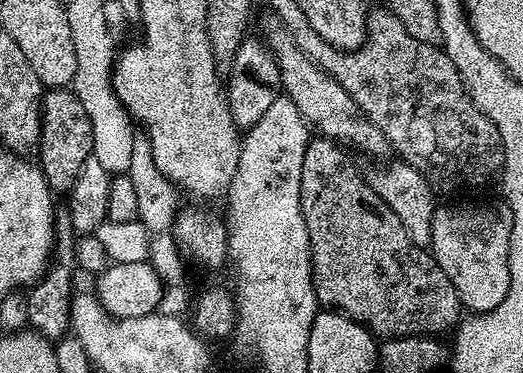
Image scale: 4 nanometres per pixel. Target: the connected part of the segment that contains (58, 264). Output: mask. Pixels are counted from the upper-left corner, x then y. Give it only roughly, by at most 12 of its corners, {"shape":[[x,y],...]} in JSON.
{"shape":[[68,211],[53,255],[27,292],[28,327],[50,342],[70,331],[77,241]]}

